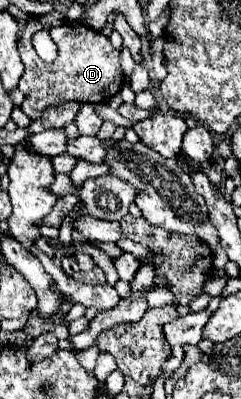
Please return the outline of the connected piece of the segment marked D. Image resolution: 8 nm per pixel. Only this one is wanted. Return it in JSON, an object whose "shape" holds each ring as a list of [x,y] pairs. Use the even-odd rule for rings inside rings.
{"shape":[[[33,19],[25,25],[21,41],[19,41],[19,55],[25,65],[25,73],[19,81],[19,89],[25,93],[25,101],[21,103],[21,111],[29,119],[39,119],[45,107],[61,105],[67,101],[79,103],[105,103],[109,101],[123,85],[123,69],[119,63],[121,47],[113,47],[109,37],[99,31],[93,31],[81,23],[63,23],[61,27],[49,29],[51,39],[57,43],[59,53],[53,63],[45,63],[33,49],[31,35],[41,31],[43,25]]]}

